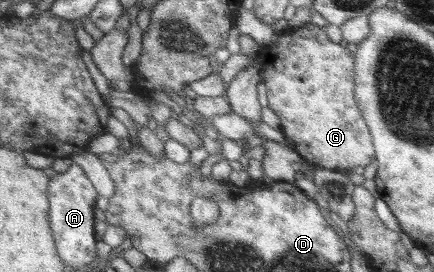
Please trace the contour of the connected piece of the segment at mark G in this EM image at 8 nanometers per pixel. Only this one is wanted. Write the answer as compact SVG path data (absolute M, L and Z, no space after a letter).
M308 22L295 28L294 32L278 35L273 45L262 47L257 58L262 81L267 88L268 108L278 115L280 130L290 142L290 149L317 168L334 171L350 171L357 166L366 167L374 160L372 137L354 98L355 56L352 51L340 44L334 44L324 28Z

